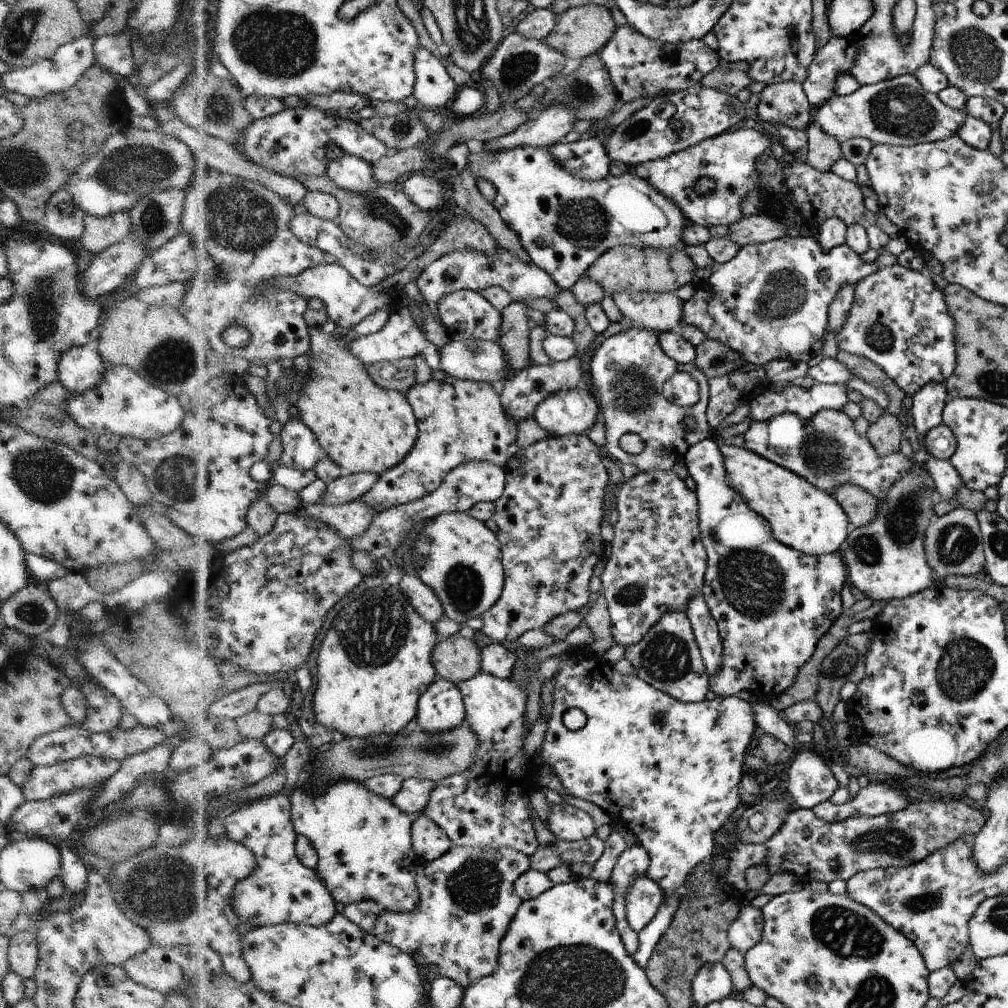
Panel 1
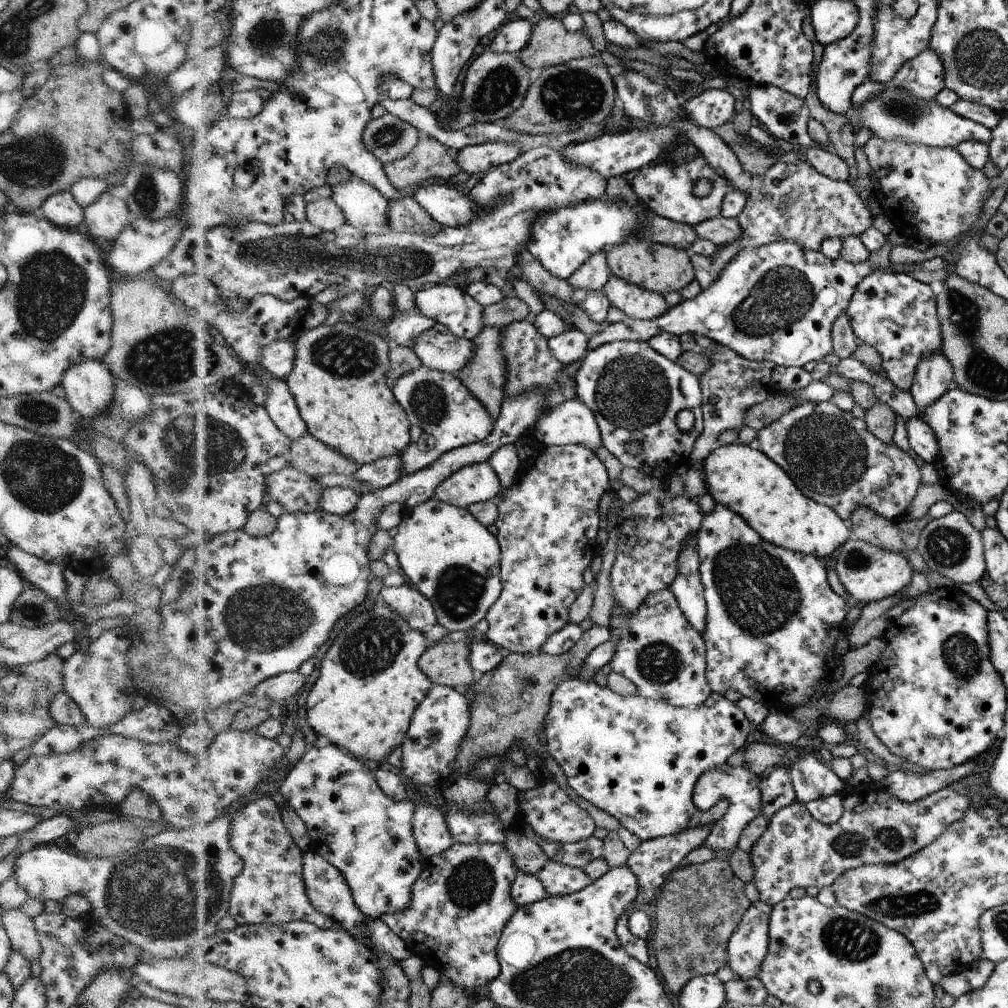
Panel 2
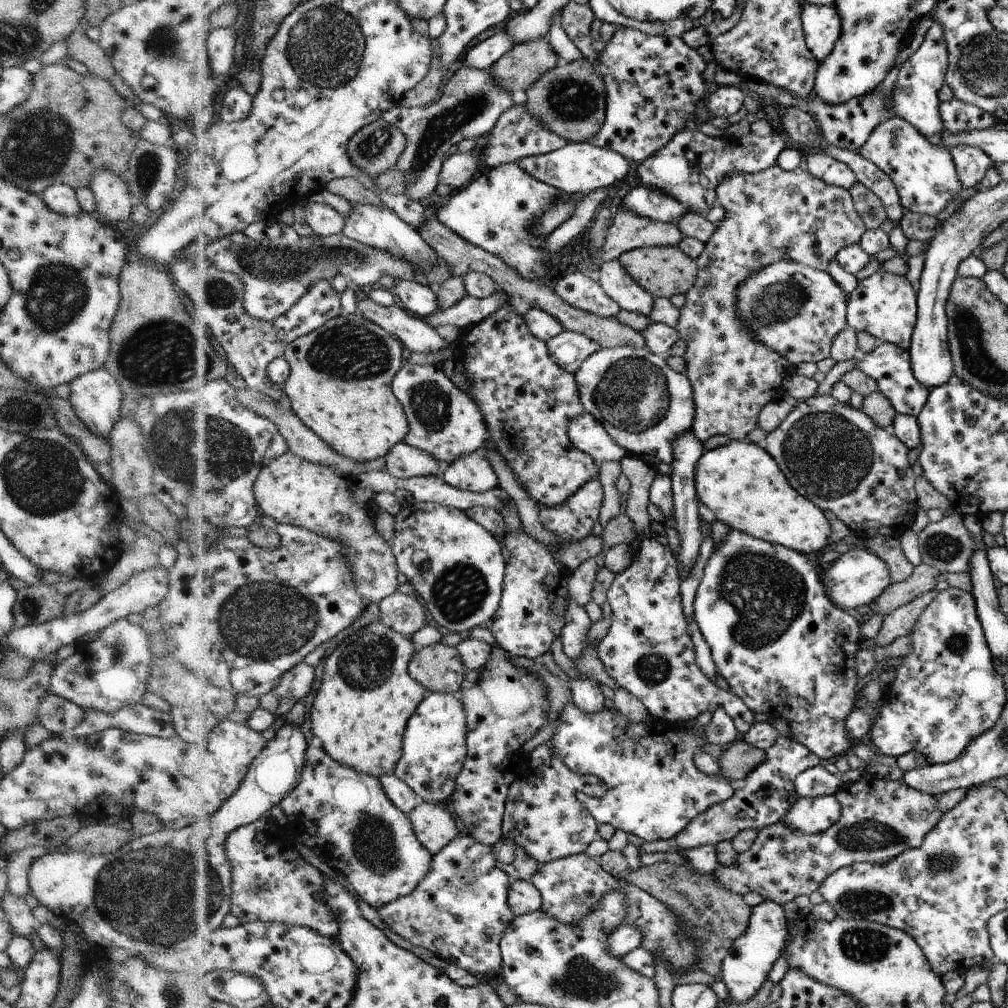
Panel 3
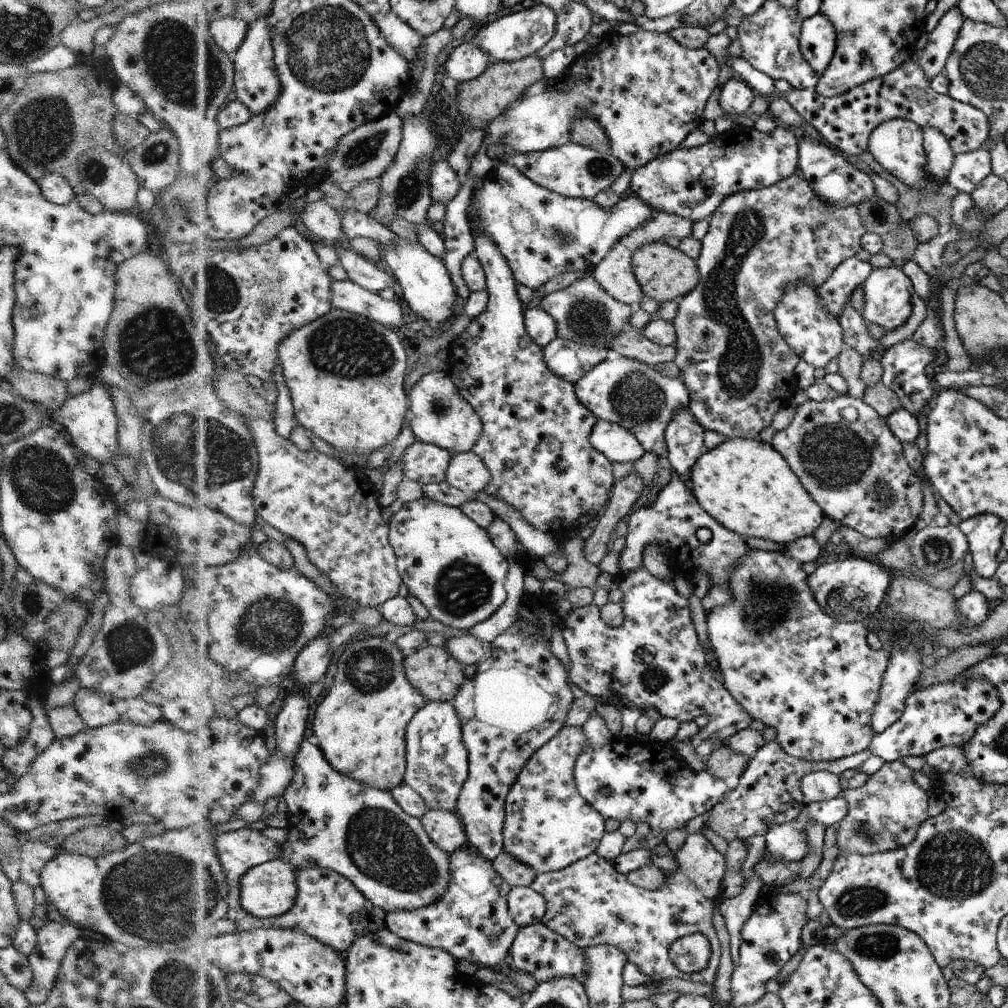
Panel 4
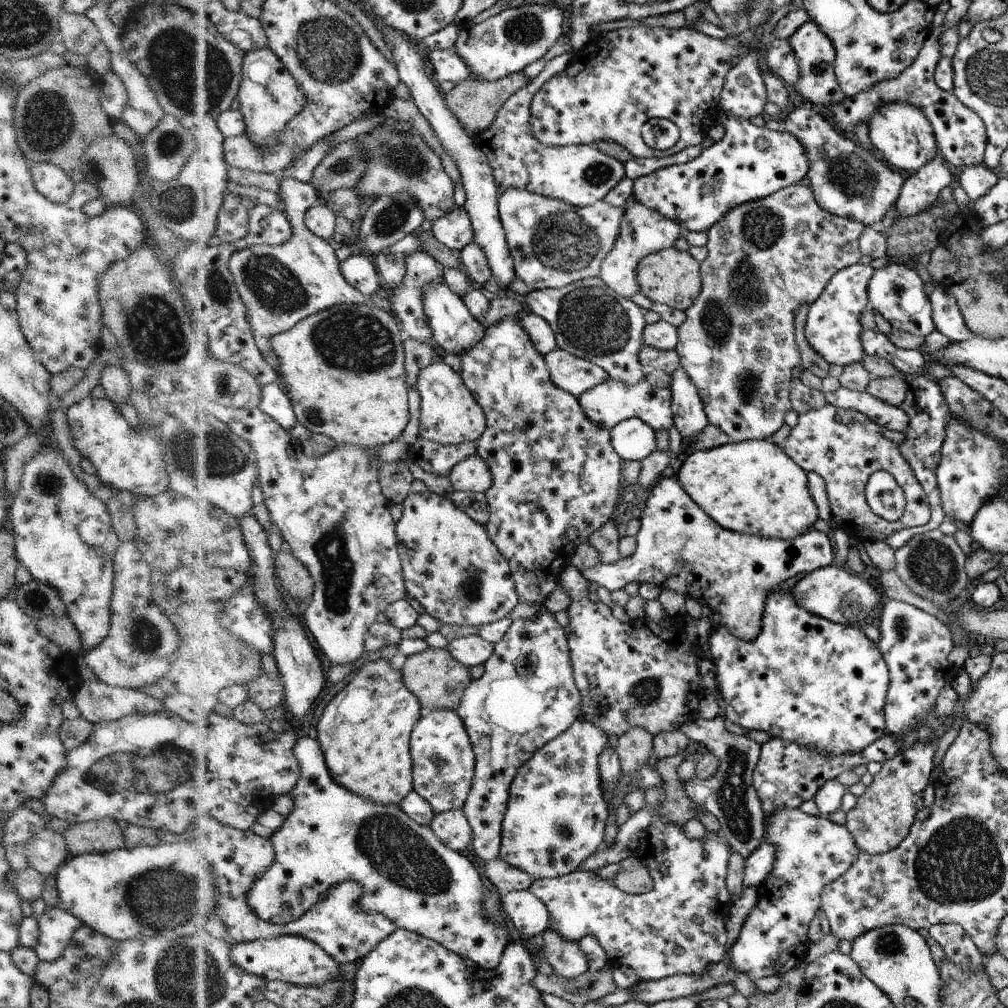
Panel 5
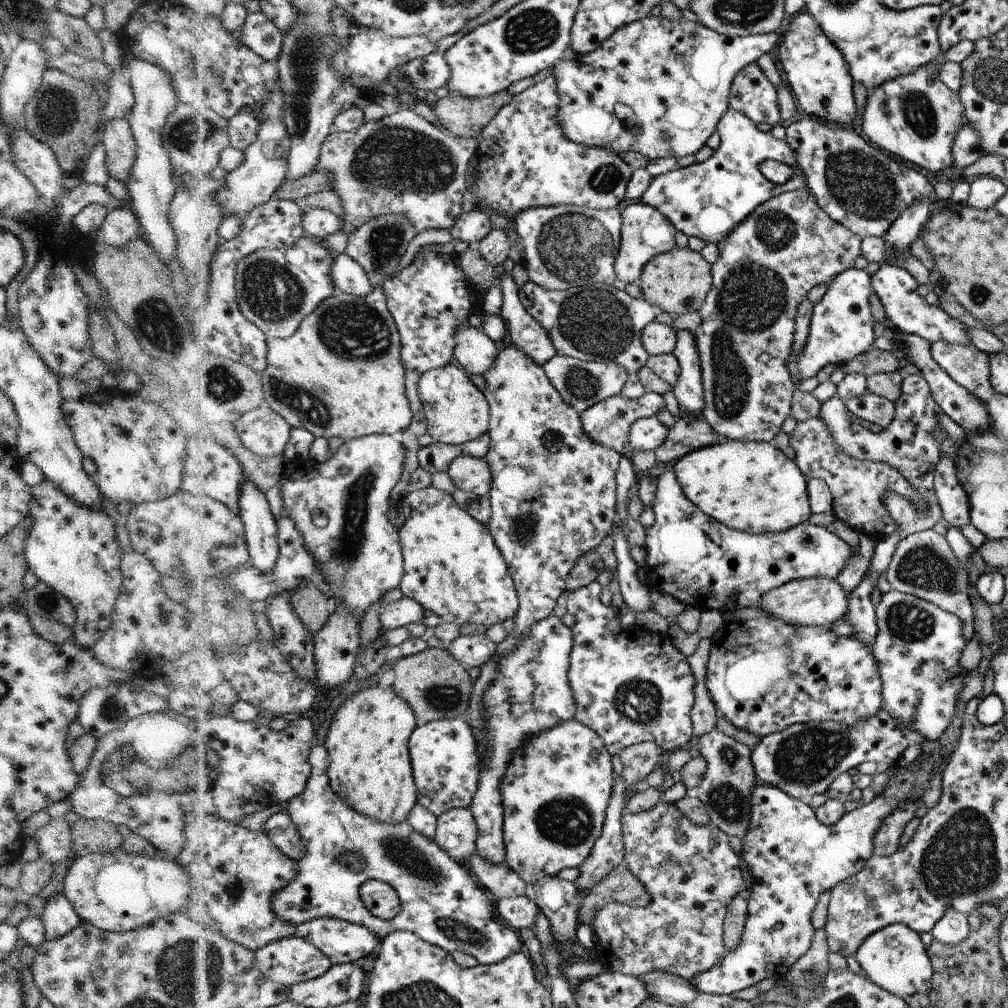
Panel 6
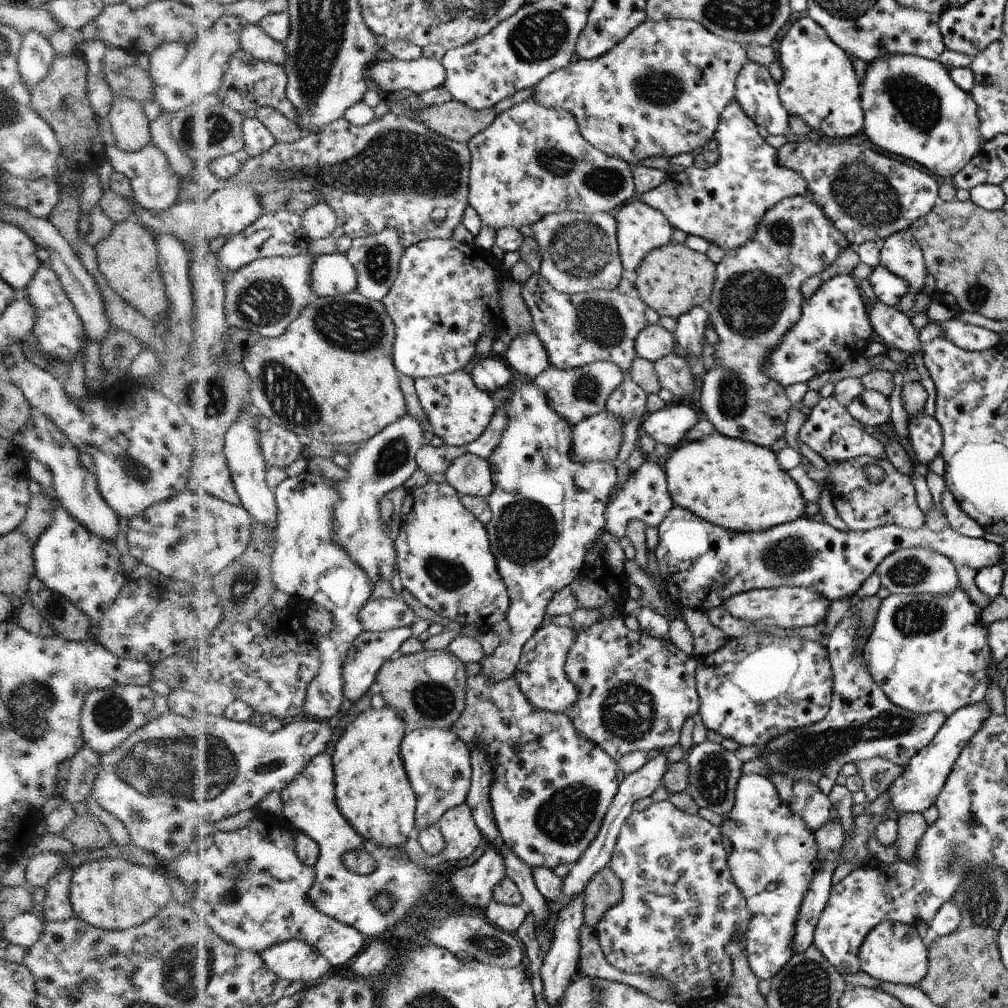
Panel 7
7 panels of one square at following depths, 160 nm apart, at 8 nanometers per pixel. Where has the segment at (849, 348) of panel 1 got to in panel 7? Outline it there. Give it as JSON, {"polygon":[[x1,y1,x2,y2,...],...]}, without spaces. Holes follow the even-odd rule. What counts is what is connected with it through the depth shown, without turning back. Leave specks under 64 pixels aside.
{"polygon":[[878,265,873,268,868,278,877,300,894,307,908,293,910,286,898,275,892,274,886,267],[956,317,939,322,939,325,943,326,947,337,956,343,956,346,963,347,965,351,990,350,1001,342,1001,336,996,331,969,325]]}

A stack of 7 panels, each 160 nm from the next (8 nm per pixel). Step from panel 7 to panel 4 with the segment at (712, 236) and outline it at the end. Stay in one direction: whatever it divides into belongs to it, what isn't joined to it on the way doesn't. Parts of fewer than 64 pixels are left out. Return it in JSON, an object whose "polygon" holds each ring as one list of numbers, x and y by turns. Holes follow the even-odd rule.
{"polygon":[[778,124,771,132,762,133,754,127,737,125,722,134,716,134,706,144,696,148,676,149,662,157,655,158,644,166,636,169,631,176,630,188,636,197,657,211,680,215,693,223,710,218,719,205,731,194,763,189,798,172,799,140,790,128]]}

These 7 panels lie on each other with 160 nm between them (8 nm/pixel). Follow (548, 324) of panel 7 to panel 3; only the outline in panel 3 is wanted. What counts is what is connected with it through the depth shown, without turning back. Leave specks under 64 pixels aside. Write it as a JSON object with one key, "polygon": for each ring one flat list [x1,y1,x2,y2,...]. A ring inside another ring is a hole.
{"polygon":[[576,271,560,277,554,292,569,306,600,317,616,317,622,309,590,274]]}

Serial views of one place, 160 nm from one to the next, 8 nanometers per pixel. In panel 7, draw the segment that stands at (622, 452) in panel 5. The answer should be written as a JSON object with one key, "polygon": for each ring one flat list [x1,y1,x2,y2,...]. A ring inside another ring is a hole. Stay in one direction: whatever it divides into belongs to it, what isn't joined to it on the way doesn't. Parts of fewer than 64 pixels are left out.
{"polygon":[[681,401,666,404,660,410,644,417,640,432,648,433,654,440,672,450,682,442,689,430,699,421,700,415]]}

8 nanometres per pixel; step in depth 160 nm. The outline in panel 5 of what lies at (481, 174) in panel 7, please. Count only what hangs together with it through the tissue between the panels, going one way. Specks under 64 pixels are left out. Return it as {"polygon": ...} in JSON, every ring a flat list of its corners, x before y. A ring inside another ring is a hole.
{"polygon":[[564,52,548,61,536,78,528,80,527,85,502,106,492,126,474,136,473,142,485,154,488,166,493,170,499,195,506,189,526,189,572,206,585,207,602,201,626,176,623,163,592,145,544,146,532,132,531,104,535,94,545,82,568,66,572,55,572,52],[462,209,448,213,434,222,434,235,450,250,466,248,475,240,475,227,470,215]]}

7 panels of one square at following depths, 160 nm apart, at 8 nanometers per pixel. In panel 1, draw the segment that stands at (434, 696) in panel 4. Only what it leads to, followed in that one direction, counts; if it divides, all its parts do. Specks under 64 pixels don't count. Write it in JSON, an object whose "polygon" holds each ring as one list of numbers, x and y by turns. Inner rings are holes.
{"polygon":[[456,634,441,640,435,648,434,662,440,676,457,685,481,671,481,650,474,640]]}

